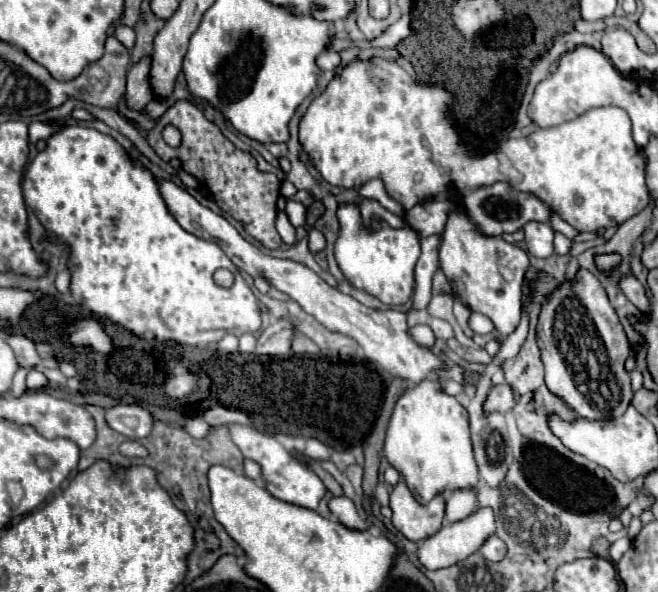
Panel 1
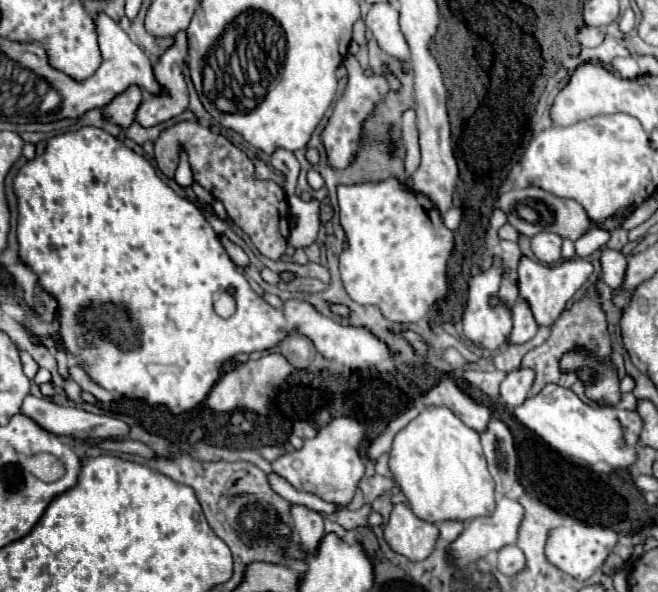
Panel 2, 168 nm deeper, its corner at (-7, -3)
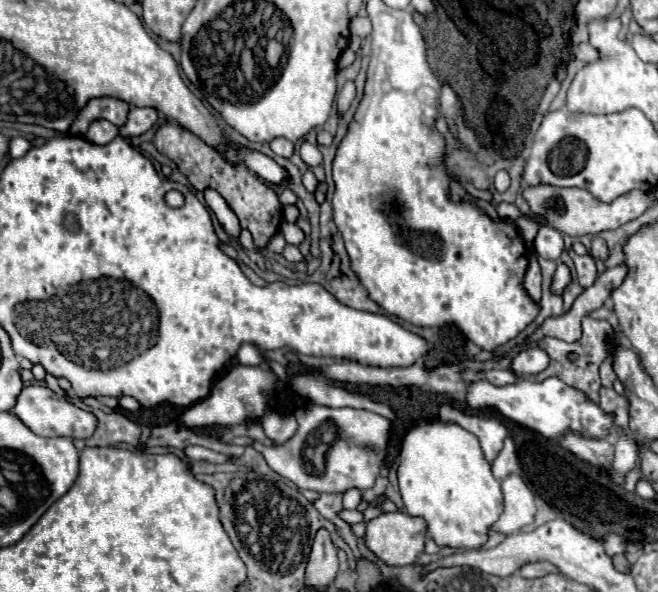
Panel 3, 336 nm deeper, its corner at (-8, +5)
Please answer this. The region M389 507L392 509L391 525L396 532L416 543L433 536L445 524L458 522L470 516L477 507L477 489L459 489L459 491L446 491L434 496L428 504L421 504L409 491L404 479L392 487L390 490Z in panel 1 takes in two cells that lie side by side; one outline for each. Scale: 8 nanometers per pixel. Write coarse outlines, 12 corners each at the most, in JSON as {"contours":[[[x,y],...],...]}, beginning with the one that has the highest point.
{"contours":[[[404,479],[390,490],[391,525],[416,543],[445,524],[445,493],[421,504]],[[477,489],[446,491],[446,524],[477,507]]]}

